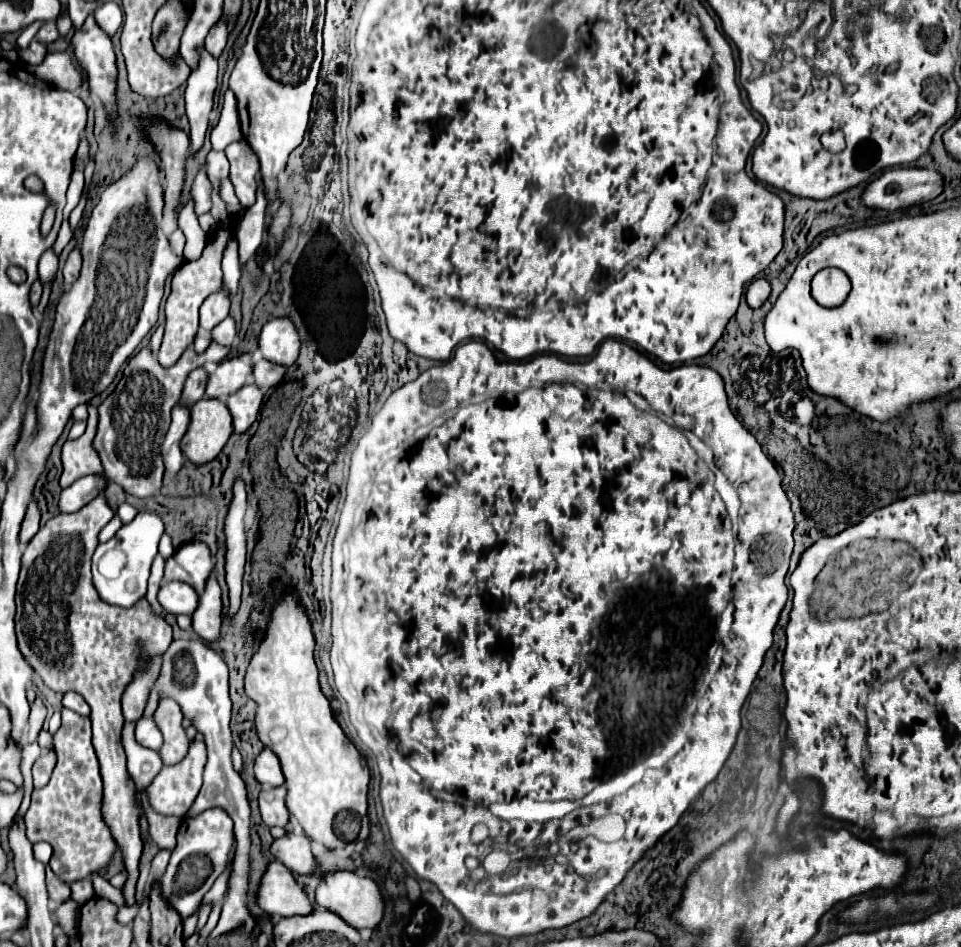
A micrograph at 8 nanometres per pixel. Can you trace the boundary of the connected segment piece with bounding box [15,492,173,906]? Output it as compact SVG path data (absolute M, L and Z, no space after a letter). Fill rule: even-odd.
M105 492L93 498L75 514L59 514L51 518L23 552L23 566L17 584L17 640L19 650L25 660L35 668L41 680L55 692L77 692L91 706L93 722L93 748L101 764L101 776L105 784L103 796L103 818L109 822L115 842L123 850L123 860L127 868L127 884L123 888L127 906L135 904L135 882L139 876L139 856L143 850L139 820L141 808L137 804L137 790L131 774L127 772L125 748L121 742L123 716L121 716L121 694L131 682L135 670L139 668L137 648L147 648L147 652L163 654L171 644L171 626L163 618L155 618L147 600L143 598L135 608L119 608L107 604L99 598L91 582L91 556L97 548L99 530L115 516ZM33 594L33 598L27 598ZM51 606L63 608L65 630L59 626L59 616L51 614ZM25 608L25 614L23 614ZM25 622L25 628L23 628ZM69 634L69 648L59 648Z

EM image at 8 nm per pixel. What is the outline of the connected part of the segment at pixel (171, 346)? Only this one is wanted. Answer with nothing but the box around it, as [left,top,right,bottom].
[159,218,233,366]

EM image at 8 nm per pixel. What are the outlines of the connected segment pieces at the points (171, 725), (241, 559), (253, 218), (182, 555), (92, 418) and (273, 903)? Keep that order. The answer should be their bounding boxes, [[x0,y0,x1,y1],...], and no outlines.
[[155,698,189,764],[225,480,247,616],[235,174,267,266],[165,540,215,594],[61,402,107,488],[259,860,313,916]]

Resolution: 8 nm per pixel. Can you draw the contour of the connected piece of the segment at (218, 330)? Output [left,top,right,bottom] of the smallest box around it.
[211,316,237,346]

